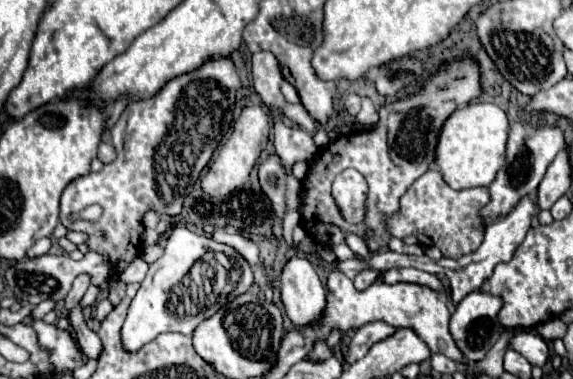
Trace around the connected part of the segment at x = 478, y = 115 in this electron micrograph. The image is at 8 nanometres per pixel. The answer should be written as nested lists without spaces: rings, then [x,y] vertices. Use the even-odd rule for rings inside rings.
[[[470,102],[458,108],[442,128],[438,138],[438,158],[436,164],[442,176],[454,190],[490,186],[504,166],[506,160],[506,140],[508,140],[508,116],[502,108],[488,102]]]

